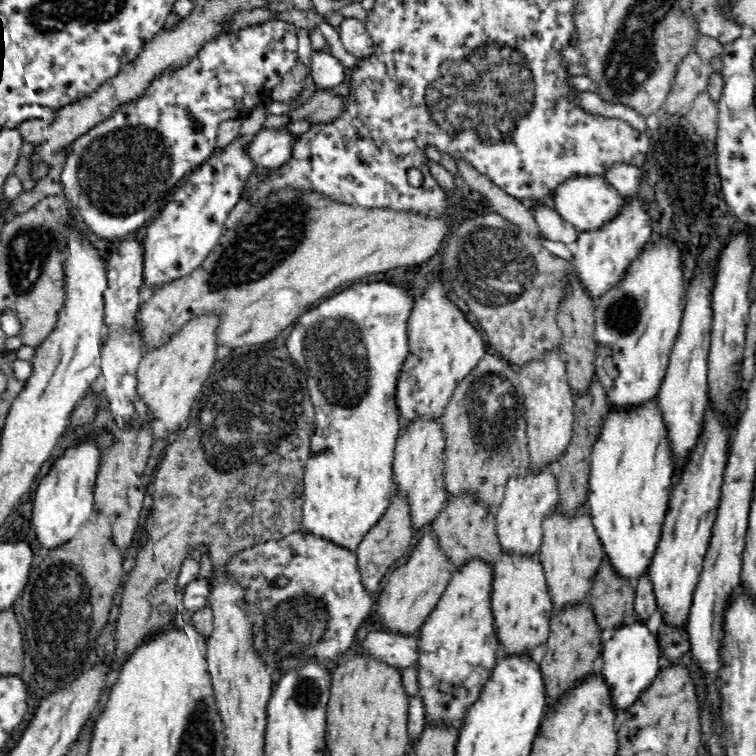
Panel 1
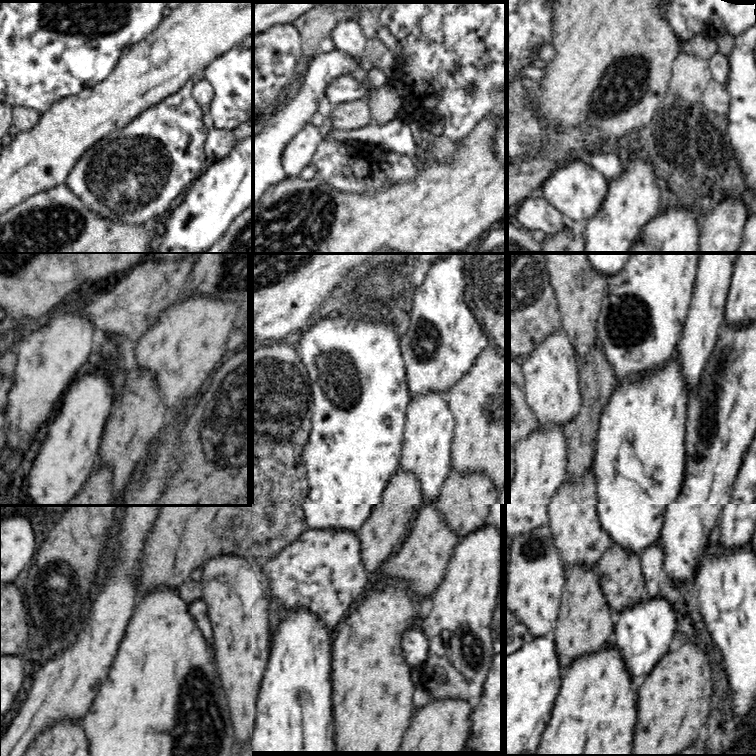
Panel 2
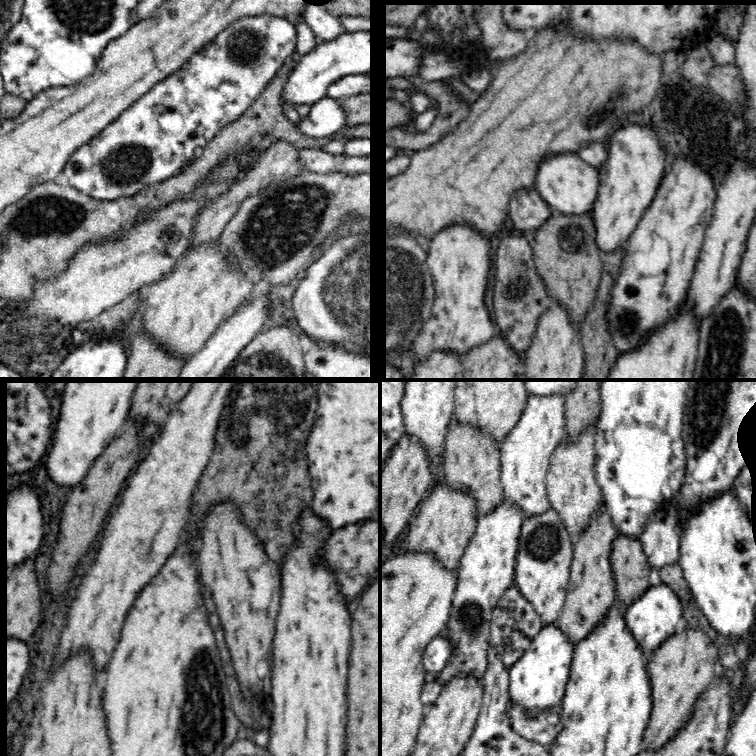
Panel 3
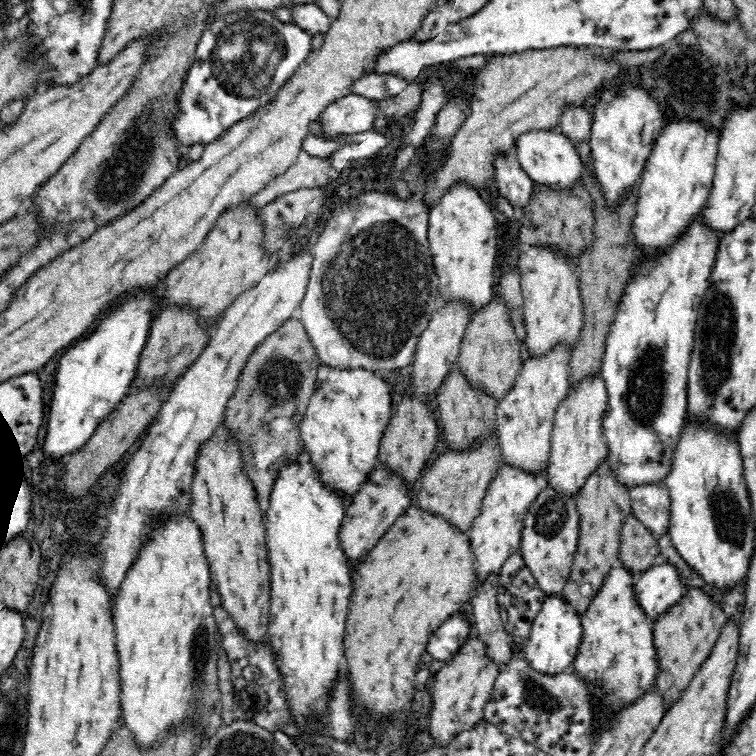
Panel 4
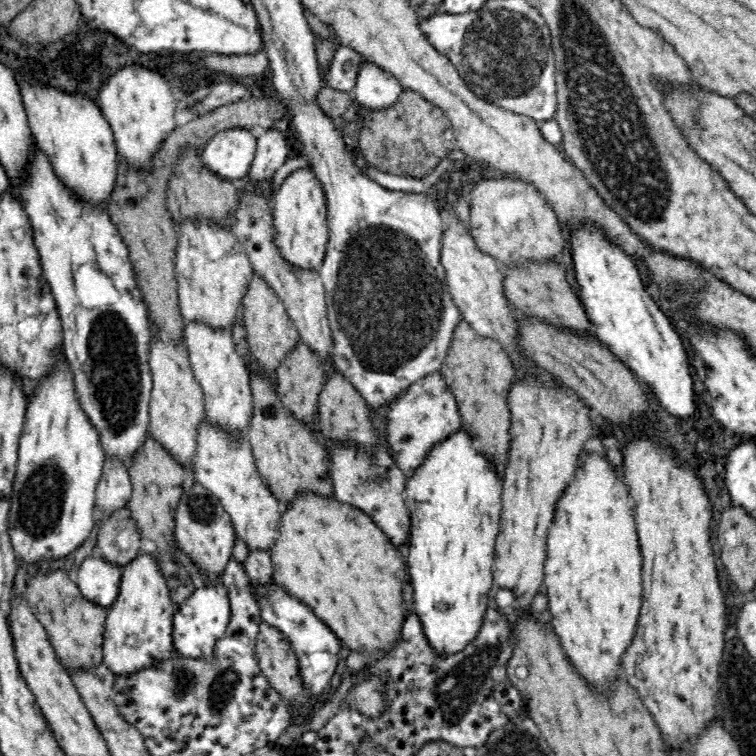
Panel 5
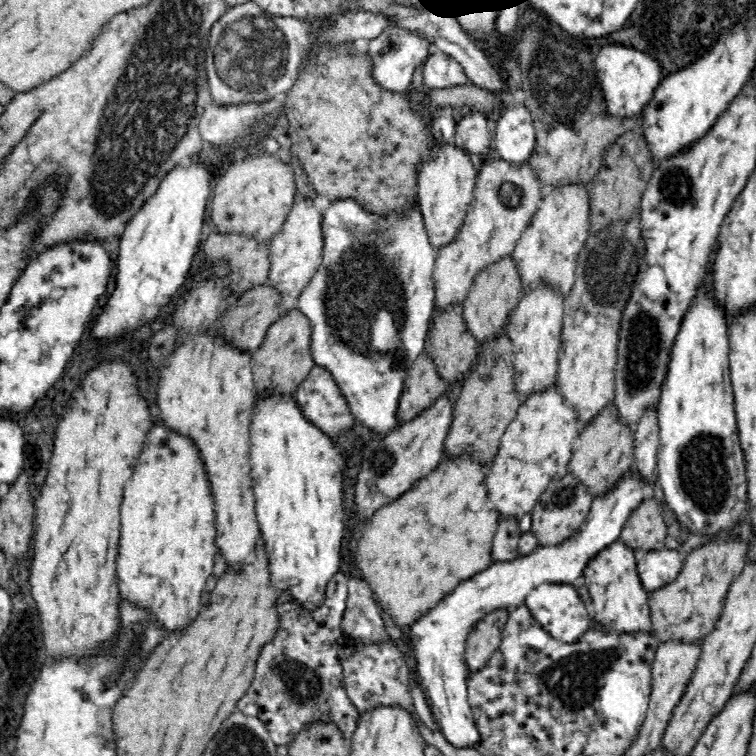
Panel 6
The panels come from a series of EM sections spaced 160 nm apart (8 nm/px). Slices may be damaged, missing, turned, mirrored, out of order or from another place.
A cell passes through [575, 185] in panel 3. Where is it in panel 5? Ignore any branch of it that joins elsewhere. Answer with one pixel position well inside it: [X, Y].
[229, 154]

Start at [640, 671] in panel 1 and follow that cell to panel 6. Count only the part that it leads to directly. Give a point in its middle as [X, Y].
[662, 566]

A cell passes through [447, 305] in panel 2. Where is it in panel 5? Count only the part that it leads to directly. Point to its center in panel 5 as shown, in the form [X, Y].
[299, 218]

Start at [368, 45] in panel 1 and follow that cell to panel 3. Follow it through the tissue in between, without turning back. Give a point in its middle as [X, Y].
[327, 27]

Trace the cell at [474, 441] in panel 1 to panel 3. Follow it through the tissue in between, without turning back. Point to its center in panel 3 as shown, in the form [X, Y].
[492, 392]

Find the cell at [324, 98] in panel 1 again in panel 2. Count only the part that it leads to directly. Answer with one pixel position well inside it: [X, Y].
[357, 115]

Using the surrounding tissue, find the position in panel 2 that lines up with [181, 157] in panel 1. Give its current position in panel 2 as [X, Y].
[182, 166]

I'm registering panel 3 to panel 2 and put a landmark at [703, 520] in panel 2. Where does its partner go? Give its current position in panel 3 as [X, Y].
[705, 526]

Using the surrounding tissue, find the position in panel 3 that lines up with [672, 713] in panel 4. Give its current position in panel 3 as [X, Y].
[672, 723]

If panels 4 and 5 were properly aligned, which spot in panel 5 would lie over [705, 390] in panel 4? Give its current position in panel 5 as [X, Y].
[54, 396]

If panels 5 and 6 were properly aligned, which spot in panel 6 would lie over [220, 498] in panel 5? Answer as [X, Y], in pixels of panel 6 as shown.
[535, 498]

